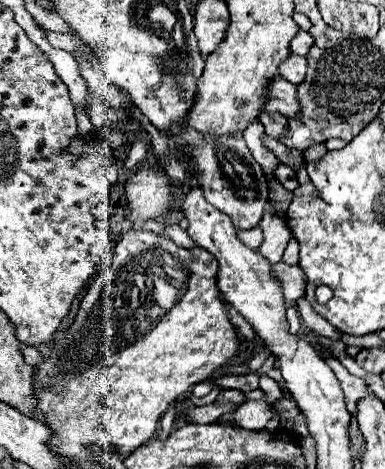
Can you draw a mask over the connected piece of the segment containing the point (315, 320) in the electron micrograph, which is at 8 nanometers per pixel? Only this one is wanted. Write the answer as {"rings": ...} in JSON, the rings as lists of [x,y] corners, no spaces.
{"rings":[[[304,296],[298,298],[296,308],[298,308],[298,312],[300,312],[300,320],[302,320],[316,336],[324,336],[324,338],[328,338],[328,340],[340,340],[340,338],[342,338],[342,334],[340,334],[330,322],[326,322],[320,314],[314,312],[314,308],[308,304],[308,300],[306,300]]]}

